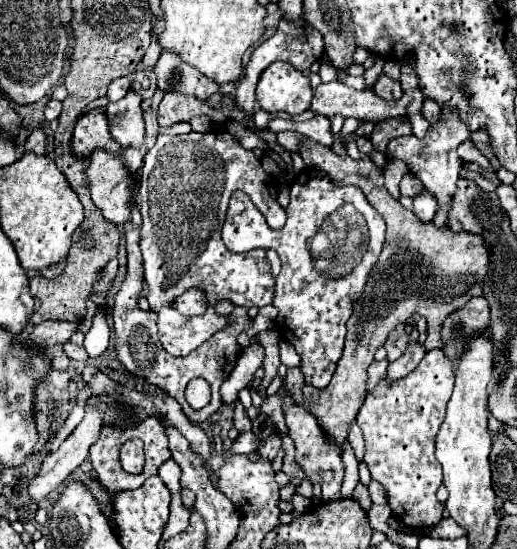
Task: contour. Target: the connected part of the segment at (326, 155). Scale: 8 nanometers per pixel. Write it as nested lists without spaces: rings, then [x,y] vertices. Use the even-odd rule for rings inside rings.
[[[302,139],[300,157],[308,167],[326,171],[334,185],[340,185],[348,179],[348,185],[358,185],[368,203],[384,217],[386,221],[386,241],[376,265],[370,271],[370,277],[364,287],[364,295],[356,299],[352,317],[348,319],[348,333],[344,355],[338,363],[338,369],[332,377],[332,383],[326,389],[314,389],[304,383],[304,375],[300,367],[290,367],[284,379],[282,389],[266,397],[262,403],[262,413],[272,419],[280,433],[288,433],[284,411],[282,411],[282,395],[290,393],[296,405],[308,409],[320,421],[326,437],[334,441],[340,451],[344,451],[344,443],[348,441],[350,425],[354,423],[364,399],[366,399],[366,383],[368,383],[368,365],[374,361],[374,351],[384,345],[388,333],[398,325],[406,323],[414,315],[422,315],[427,321],[427,339],[424,347],[430,349],[442,347],[440,325],[444,319],[456,309],[464,307],[472,297],[484,295],[484,279],[488,275],[490,253],[486,249],[484,237],[476,233],[454,233],[450,227],[436,227],[434,221],[420,221],[414,211],[404,209],[384,187],[384,169],[376,167],[368,157],[354,161],[352,157],[338,157],[330,147],[320,145],[312,139]]]

